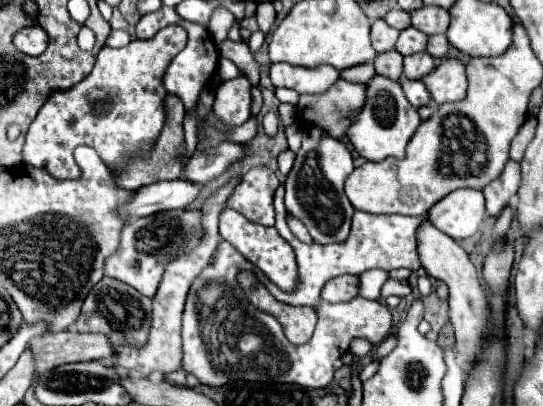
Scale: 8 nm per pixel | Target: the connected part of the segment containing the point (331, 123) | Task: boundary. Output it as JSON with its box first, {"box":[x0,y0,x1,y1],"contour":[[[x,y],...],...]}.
{"box":[297,78,367,138],"contour":[[[339,78],[331,90],[323,94],[307,94],[299,98],[297,114],[305,122],[317,122],[333,138],[345,138],[355,114],[361,112],[365,102],[367,84],[355,84]]]}

